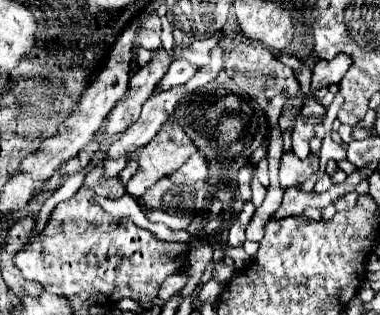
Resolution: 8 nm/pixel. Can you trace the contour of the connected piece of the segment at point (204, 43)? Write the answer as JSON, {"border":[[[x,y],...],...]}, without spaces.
{"border":[[[224,29],[218,31],[216,35],[208,39],[194,42],[190,47],[176,43],[176,45],[174,45],[174,55],[176,55],[178,59],[188,59],[188,61],[194,63],[194,65],[200,67],[205,66],[208,61],[210,61],[210,49],[215,47],[223,36]]]}

